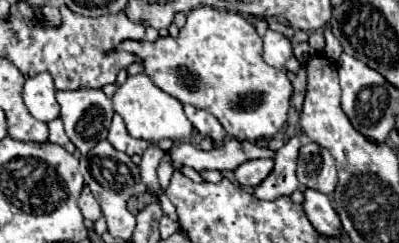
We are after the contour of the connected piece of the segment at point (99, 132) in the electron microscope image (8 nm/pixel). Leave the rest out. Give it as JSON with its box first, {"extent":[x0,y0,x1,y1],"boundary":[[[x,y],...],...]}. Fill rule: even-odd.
{"extent":[57,88,115,154],"boundary":[[[101,88],[63,90],[57,92],[57,102],[61,106],[61,120],[65,124],[65,132],[79,150],[79,154],[85,154],[85,150],[91,150],[101,138],[107,138],[107,130],[111,126],[111,116],[115,114],[115,110]]]}

